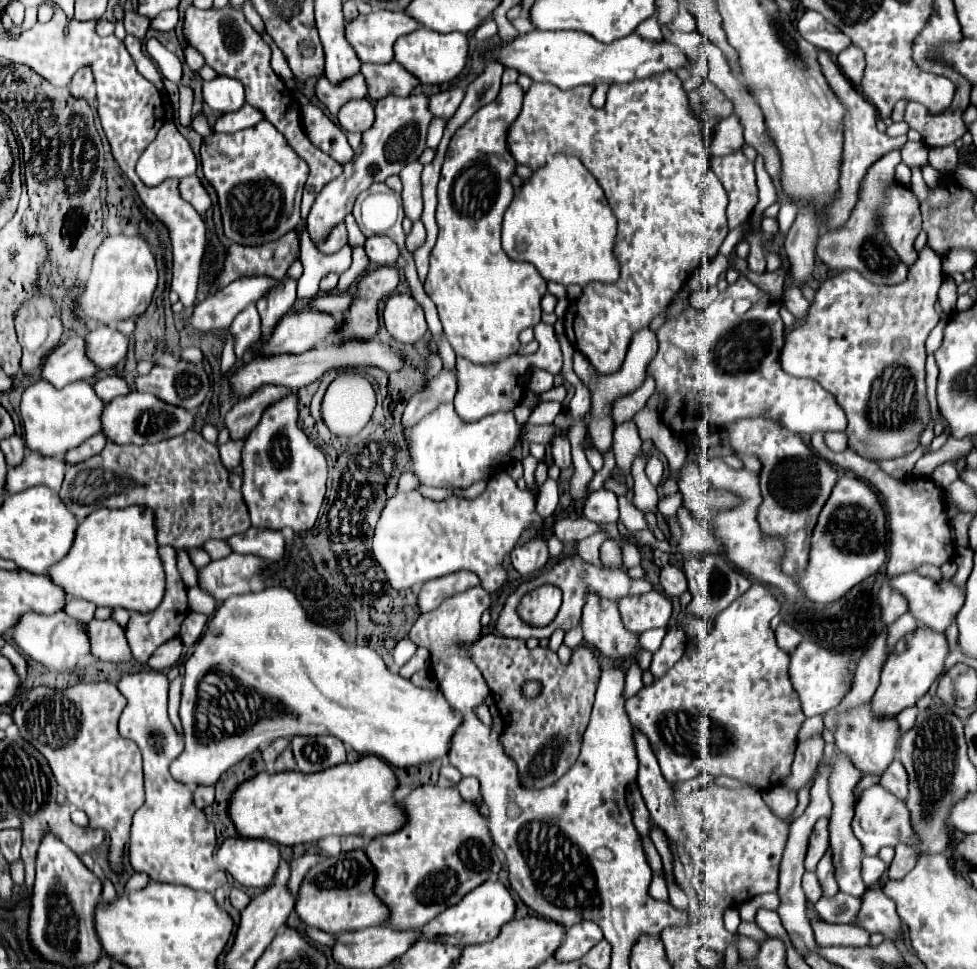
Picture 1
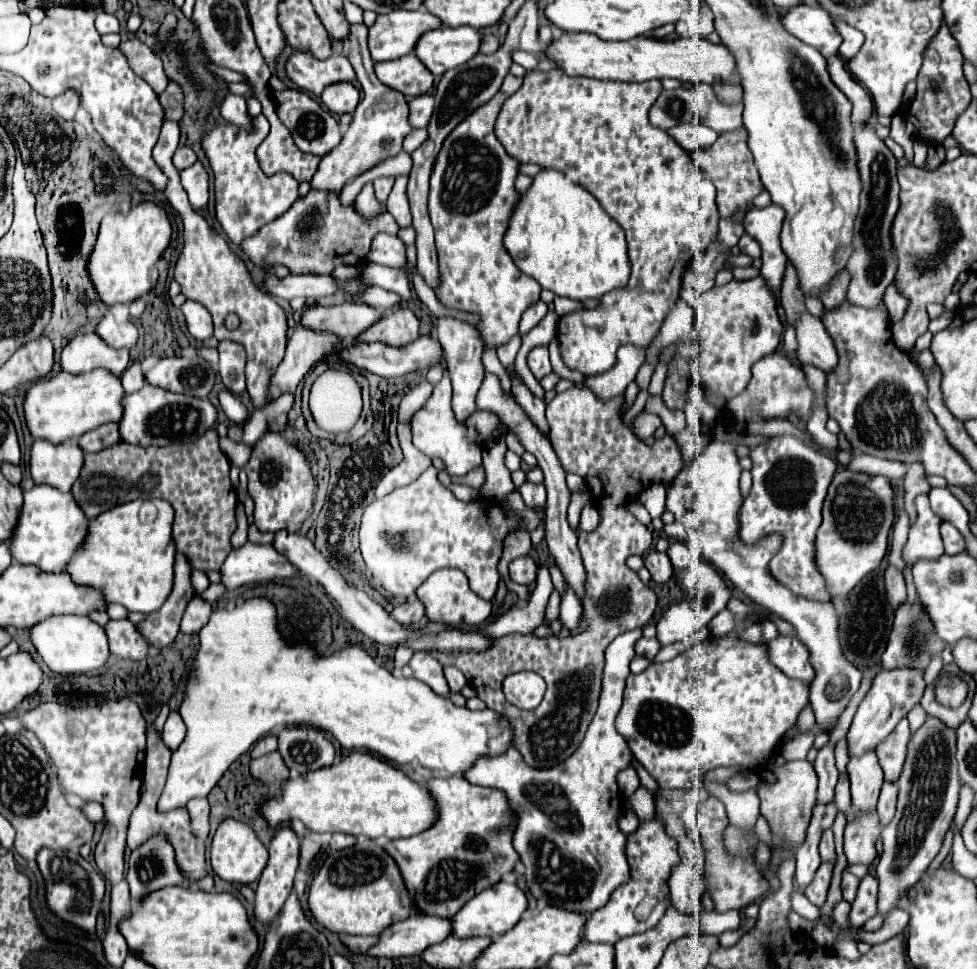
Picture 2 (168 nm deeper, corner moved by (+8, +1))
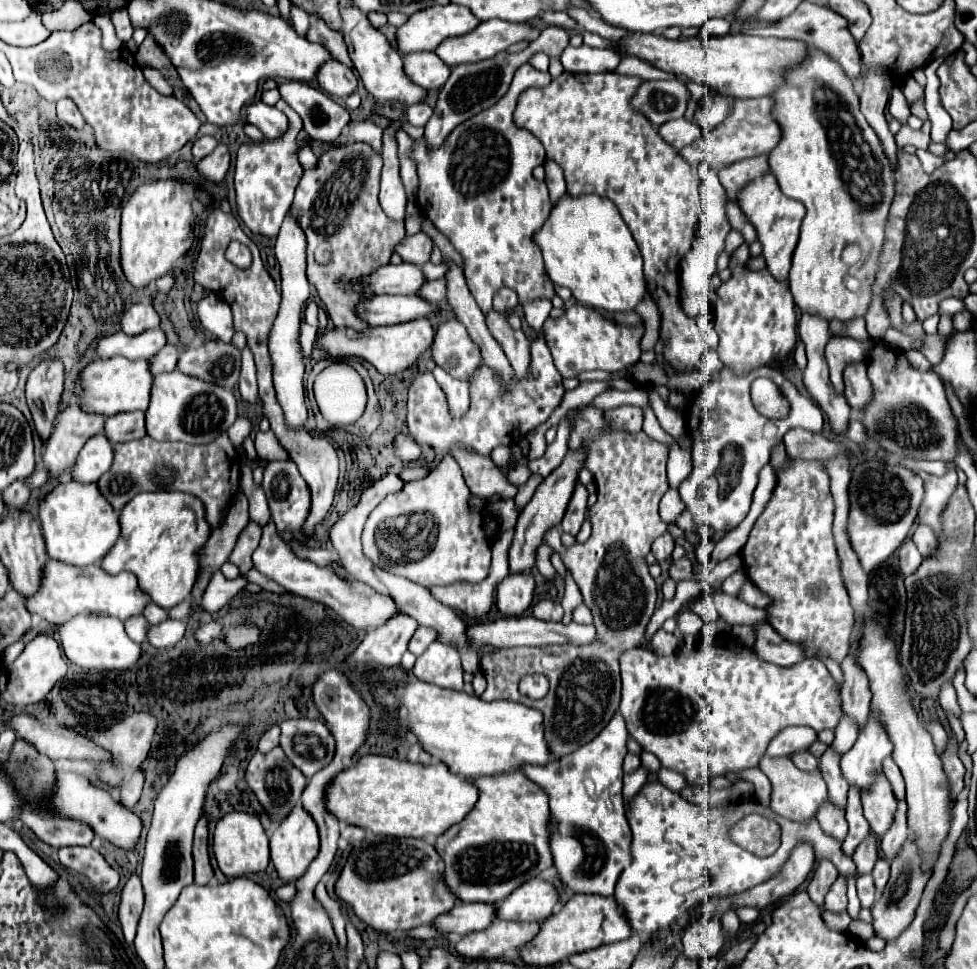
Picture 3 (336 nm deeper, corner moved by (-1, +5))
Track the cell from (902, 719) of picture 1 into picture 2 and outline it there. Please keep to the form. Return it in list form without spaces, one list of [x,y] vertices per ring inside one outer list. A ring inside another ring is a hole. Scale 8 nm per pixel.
[[[904,717],[900,725],[890,733],[890,737],[882,745],[878,745],[876,755],[886,781],[898,781],[902,773],[908,741],[910,741],[910,727],[908,727],[908,719]]]

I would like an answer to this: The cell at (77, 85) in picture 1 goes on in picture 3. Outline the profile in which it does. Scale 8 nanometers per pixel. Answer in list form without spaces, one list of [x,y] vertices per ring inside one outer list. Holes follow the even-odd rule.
[[[61,99],[57,103],[57,119],[61,123],[69,123],[69,125],[77,127],[77,123],[81,121],[81,113],[79,113],[77,105],[71,99]]]

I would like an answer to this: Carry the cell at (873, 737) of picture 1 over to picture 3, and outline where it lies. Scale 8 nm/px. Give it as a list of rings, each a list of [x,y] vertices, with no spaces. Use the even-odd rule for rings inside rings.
[[[883,773],[875,779],[875,783],[867,791],[863,791],[861,801],[871,831],[881,839],[883,833],[891,827],[895,805],[897,805],[891,783],[887,783],[887,777]]]

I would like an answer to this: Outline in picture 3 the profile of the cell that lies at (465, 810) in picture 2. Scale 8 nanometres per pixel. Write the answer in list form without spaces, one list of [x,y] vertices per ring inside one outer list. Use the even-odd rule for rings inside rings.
[[[521,771],[479,777],[473,781],[479,799],[463,821],[441,833],[433,847],[445,861],[443,883],[461,903],[497,903],[515,887],[551,867],[547,845],[547,795]]]

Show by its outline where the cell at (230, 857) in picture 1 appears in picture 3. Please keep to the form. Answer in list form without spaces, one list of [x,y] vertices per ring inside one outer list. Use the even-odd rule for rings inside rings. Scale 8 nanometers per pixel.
[[[233,811],[227,813],[213,831],[213,853],[219,869],[227,877],[243,877],[249,873],[265,871],[265,867],[269,865],[269,839],[261,821],[255,815]]]

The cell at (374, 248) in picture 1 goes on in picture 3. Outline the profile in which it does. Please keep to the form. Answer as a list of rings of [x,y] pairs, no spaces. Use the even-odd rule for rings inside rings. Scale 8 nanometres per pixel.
[[[415,233],[399,241],[395,245],[395,253],[401,257],[401,261],[421,267],[423,263],[429,261],[431,247],[433,247],[433,241],[425,233]]]

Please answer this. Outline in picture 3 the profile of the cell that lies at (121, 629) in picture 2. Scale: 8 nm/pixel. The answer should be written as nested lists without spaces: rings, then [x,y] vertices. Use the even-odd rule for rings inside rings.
[[[167,619],[159,625],[149,625],[147,629],[147,643],[153,647],[173,647],[185,633],[185,621],[175,621],[175,619]]]

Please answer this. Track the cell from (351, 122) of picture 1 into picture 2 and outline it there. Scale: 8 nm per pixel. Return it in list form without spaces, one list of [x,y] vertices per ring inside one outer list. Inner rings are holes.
[[[334,83],[334,85],[328,85],[322,95],[320,95],[322,103],[328,107],[328,111],[332,113],[352,113],[358,105],[358,89],[352,85],[352,83]]]

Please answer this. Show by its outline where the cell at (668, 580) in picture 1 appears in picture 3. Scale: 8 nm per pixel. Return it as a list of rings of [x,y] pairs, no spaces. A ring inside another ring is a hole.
[[[663,533],[653,543],[653,555],[657,563],[665,563],[665,561],[671,561],[671,553],[673,553],[673,537],[669,533]]]

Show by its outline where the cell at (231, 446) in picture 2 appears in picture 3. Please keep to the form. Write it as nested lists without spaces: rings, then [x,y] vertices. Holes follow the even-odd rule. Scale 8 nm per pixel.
[[[259,431],[255,437],[255,449],[257,449],[259,459],[287,459],[289,457],[287,451],[279,445],[273,431],[267,431],[267,433]]]

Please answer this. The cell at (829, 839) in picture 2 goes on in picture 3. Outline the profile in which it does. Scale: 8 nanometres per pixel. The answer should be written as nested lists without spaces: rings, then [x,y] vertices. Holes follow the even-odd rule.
[[[827,801],[827,803],[819,809],[819,813],[817,813],[815,819],[819,821],[821,829],[823,829],[827,835],[835,837],[837,841],[843,841],[843,839],[845,839],[845,835],[847,835],[845,813],[843,813],[841,809],[835,809],[835,805],[831,805],[831,801]]]

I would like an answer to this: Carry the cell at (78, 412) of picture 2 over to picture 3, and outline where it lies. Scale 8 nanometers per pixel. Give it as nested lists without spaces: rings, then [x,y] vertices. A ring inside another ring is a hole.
[[[125,357],[97,359],[91,361],[75,381],[75,401],[85,413],[95,413],[111,417],[123,411],[145,411],[149,405],[153,377],[149,373],[147,361],[131,361]]]

